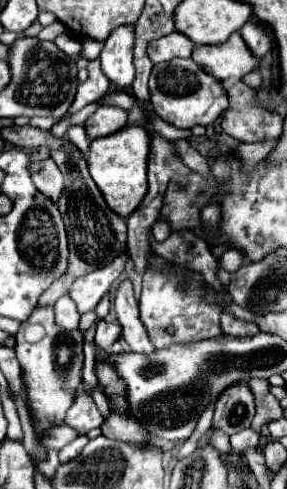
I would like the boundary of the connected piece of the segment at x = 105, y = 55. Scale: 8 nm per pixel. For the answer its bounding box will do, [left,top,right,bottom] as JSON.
[100,23,136,89]

